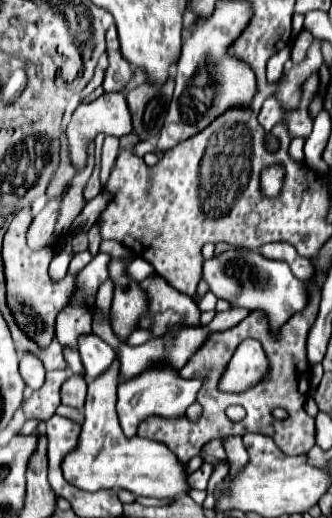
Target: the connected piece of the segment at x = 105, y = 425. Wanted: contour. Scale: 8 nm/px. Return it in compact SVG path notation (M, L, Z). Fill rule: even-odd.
M119 356L115 358L111 370L105 370L99 378L89 384L87 402L83 408L85 420L79 436L79 446L63 460L65 480L81 490L101 490L101 488L127 488L137 496L151 498L177 498L187 494L189 472L187 464L179 464L179 458L163 446L163 442L151 442L147 438L125 438L121 426L117 424L117 386L119 386Z

